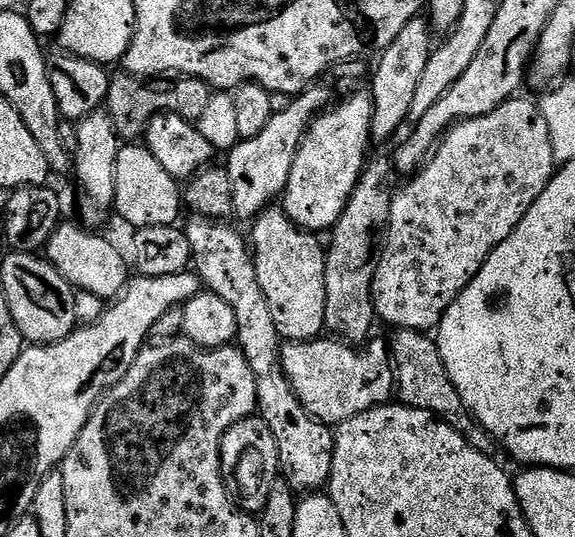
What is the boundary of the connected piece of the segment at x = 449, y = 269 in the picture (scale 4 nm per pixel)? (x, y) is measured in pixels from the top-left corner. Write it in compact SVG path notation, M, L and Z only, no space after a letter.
M512 99L497 107L497 111L489 111L489 115L481 115L477 119L461 121L458 125L451 126L443 140L439 142L438 149L431 154L426 165L414 174L403 186L398 186L397 192L391 199L391 222L387 225L387 239L383 247L383 253L379 256L379 266L377 275L373 279L373 303L375 304L375 315L380 322L387 325L395 325L396 330L401 329L418 329L420 331L431 331L439 326L445 311L465 291L465 287L472 279L479 274L481 267L485 267L485 259L525 219L529 207L537 203L541 191L549 187L552 177L557 172L557 162L553 159L553 143L549 143L549 123L545 123L545 115L541 115L538 104L532 101L519 101Z

